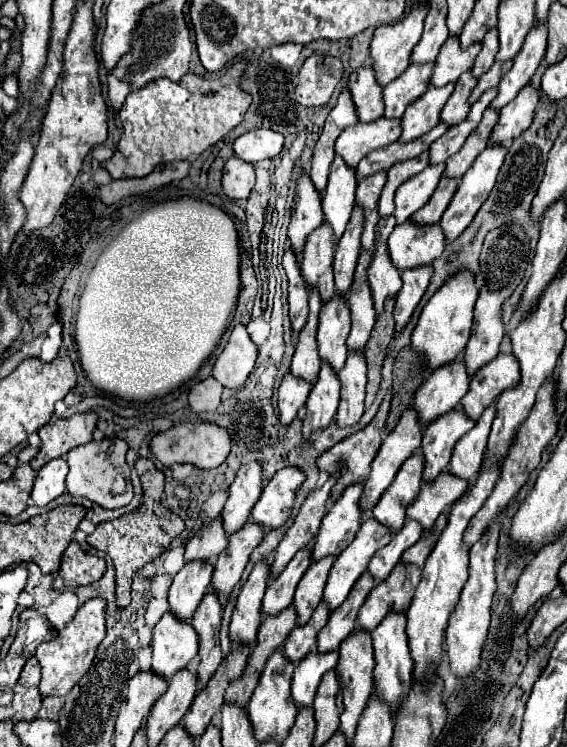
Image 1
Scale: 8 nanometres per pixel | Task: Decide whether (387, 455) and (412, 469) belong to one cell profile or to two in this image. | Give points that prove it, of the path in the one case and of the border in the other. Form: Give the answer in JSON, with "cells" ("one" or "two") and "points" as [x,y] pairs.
{"cells":"two","points":[[370,515],[376,503],[384,494],[384,491],[388,489],[396,478],[404,461],[418,452]]}

